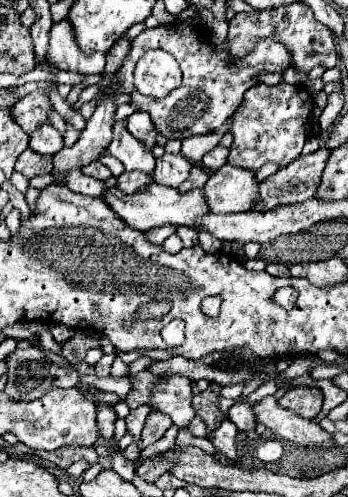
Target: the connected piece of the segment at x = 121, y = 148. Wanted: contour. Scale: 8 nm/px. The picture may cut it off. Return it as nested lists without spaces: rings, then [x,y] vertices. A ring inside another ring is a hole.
[[[125,119],[115,121],[113,125],[113,141],[109,143],[109,155],[117,157],[123,165],[133,165],[131,169],[151,173],[155,169],[155,157],[151,155],[141,141],[137,141],[127,129]]]

